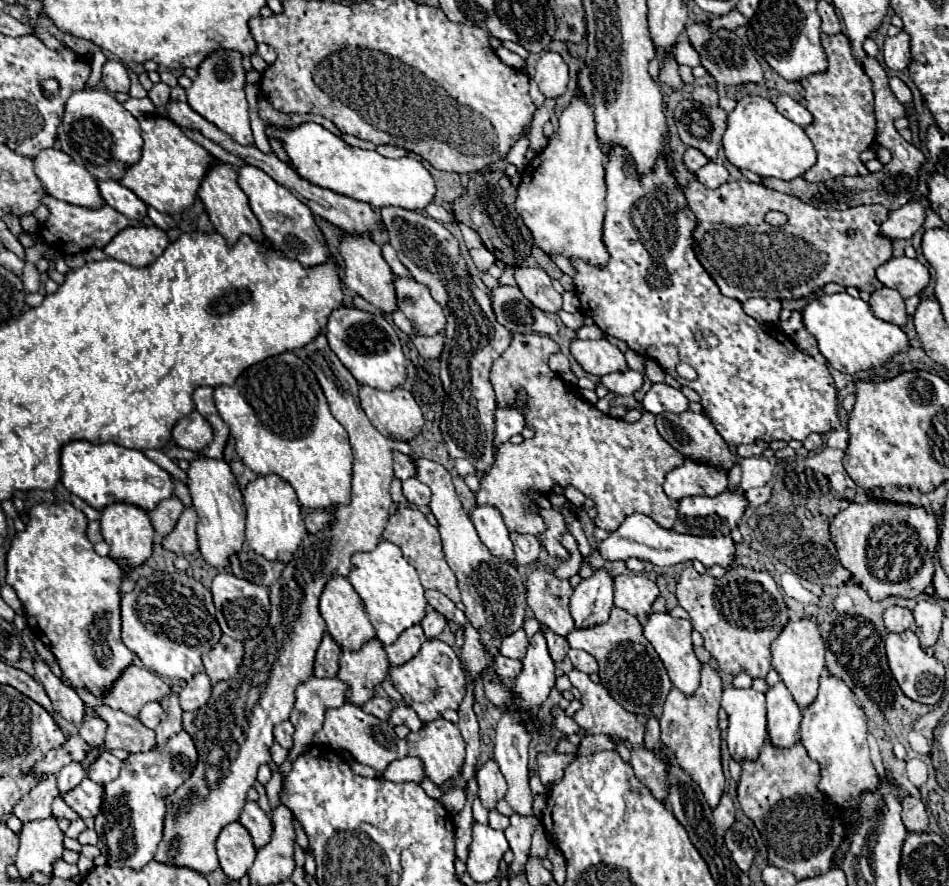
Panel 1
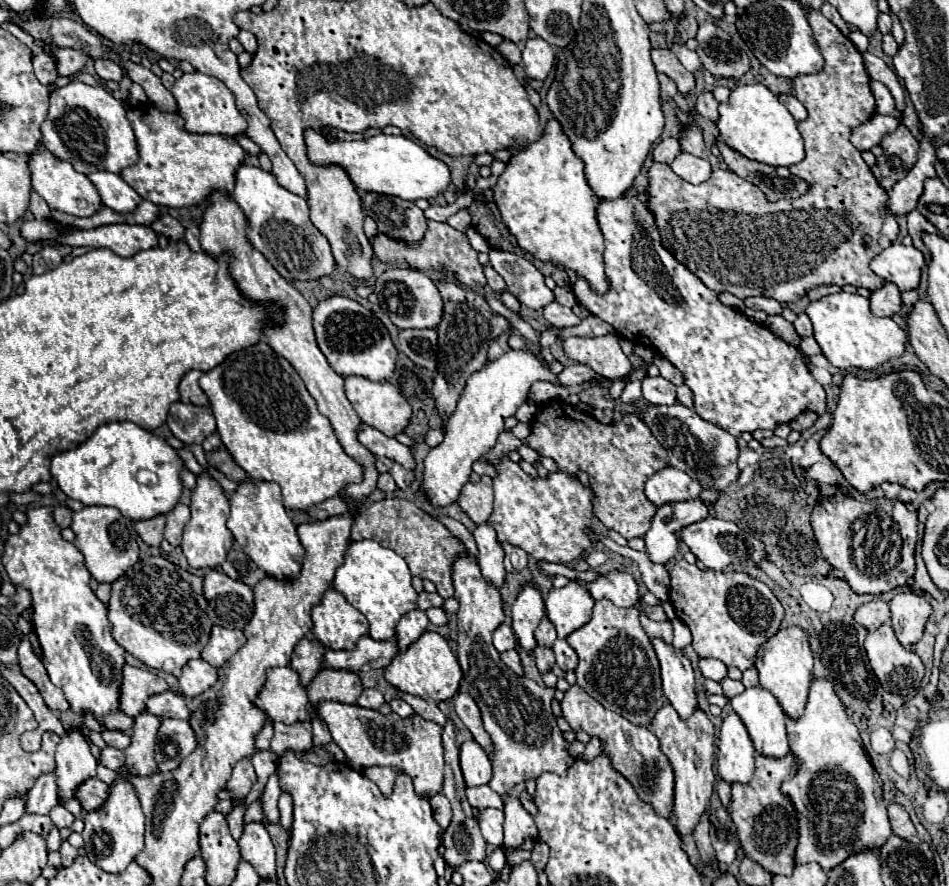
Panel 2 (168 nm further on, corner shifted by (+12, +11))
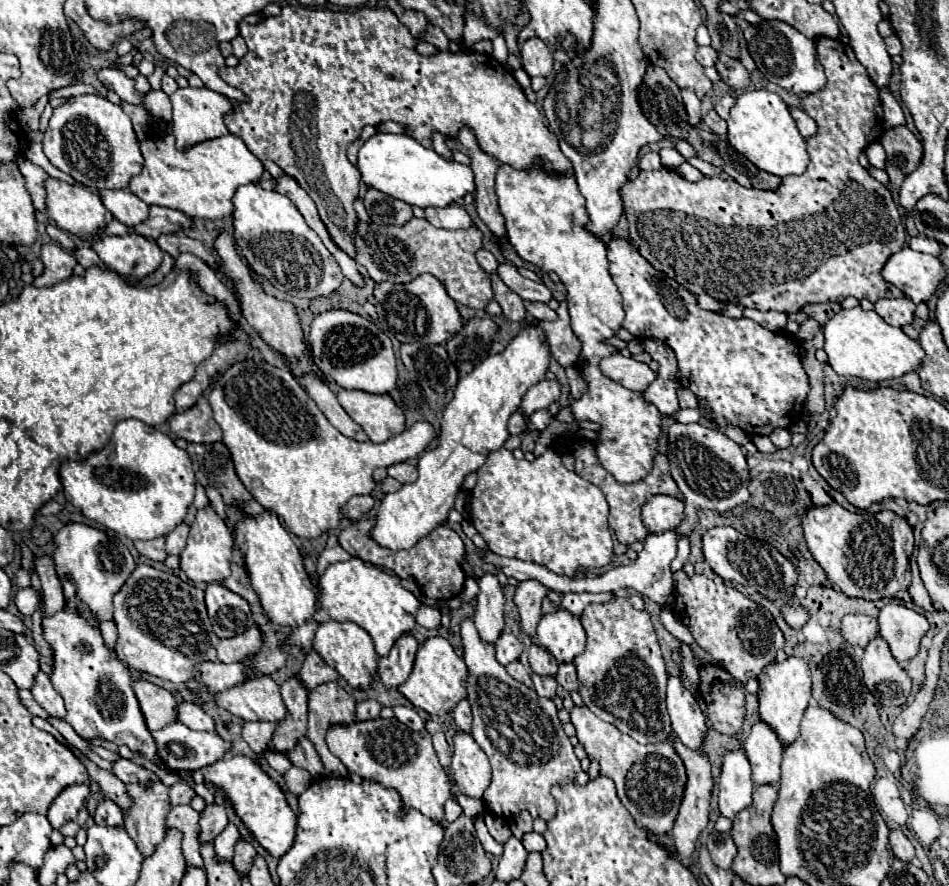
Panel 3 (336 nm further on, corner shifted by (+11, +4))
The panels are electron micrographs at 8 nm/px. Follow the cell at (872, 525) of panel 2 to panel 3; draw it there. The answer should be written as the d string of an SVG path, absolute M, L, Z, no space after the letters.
M831 502L829 506L811 506L801 518L801 526L809 552L845 596L881 600L907 590L911 582L909 556L913 552L913 530L905 518L893 512L853 514Z

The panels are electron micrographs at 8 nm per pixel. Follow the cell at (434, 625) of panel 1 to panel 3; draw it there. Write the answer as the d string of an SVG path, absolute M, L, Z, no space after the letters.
M403 634L395 642L389 656L379 658L379 678L385 686L385 690L393 690L409 678L417 646L419 644L411 634Z

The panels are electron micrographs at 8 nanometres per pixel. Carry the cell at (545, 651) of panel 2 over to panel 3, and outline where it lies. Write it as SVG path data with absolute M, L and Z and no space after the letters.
M533 674L533 684L535 684L535 692L539 696L549 698L549 700L553 700L557 696L557 682L553 678L543 678L543 676Z

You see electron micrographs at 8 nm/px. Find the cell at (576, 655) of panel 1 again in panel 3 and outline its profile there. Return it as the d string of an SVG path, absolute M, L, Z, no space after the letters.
M569 662L569 664L561 664L559 666L559 672L557 672L557 684L567 690L567 692L575 692L579 682L577 682L577 672L575 672L575 666Z

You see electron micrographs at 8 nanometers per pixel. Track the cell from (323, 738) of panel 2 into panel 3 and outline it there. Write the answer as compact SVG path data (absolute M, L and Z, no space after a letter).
M325 682L325 684L319 684L315 690L309 692L309 730L307 730L307 738L313 742L323 766L325 766L325 776L341 776L341 778L347 778L349 772L347 768L339 762L339 758L335 758L327 744L325 744L325 734L331 726L345 726L345 724L353 724L355 722L355 700L353 696L343 690L337 682Z

